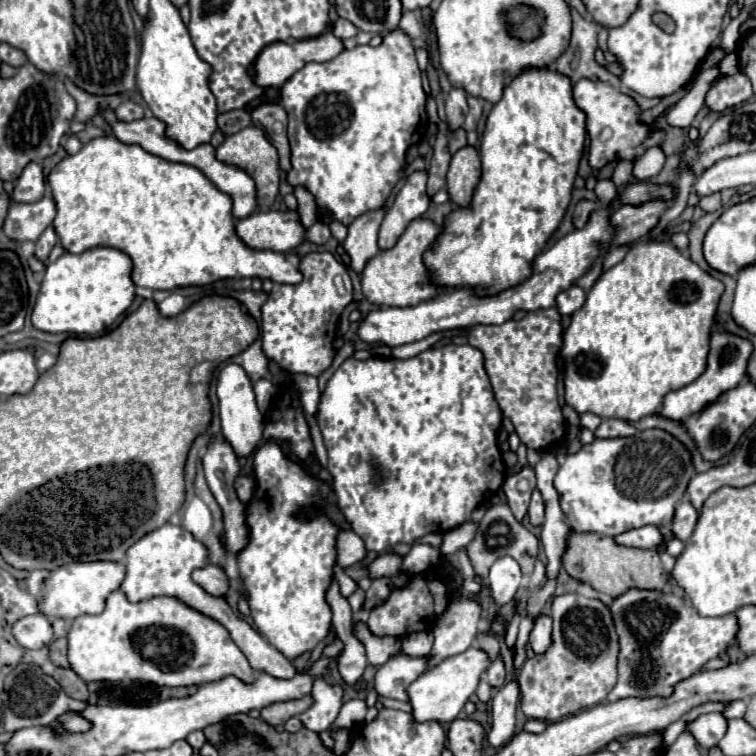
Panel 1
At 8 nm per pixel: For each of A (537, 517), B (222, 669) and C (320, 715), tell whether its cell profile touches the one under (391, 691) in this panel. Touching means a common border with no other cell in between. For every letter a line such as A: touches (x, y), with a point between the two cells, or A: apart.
A: apart
B: apart
C: apart

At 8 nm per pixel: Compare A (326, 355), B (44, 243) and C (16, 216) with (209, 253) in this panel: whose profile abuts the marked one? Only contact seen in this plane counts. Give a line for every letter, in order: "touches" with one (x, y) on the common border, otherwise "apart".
A: touches (294, 283)
B: touches (55, 232)
C: touches (54, 204)

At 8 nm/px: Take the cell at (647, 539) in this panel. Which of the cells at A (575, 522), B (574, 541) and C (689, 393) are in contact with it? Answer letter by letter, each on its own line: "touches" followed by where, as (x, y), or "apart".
A: touches (636, 529)
B: touches (633, 546)
C: apart

